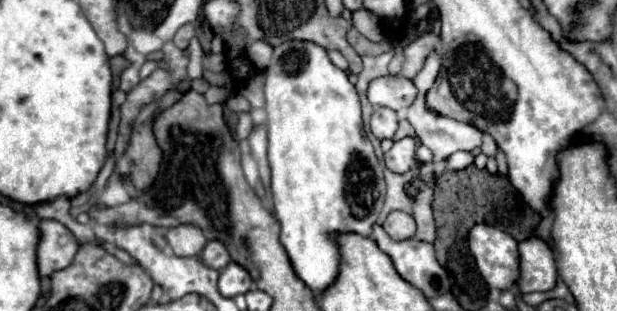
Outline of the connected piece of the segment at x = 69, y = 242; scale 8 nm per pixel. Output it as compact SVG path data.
M40 219L38 233L40 239L36 257L38 257L38 273L42 277L48 277L54 271L68 267L74 261L74 255L80 245L62 223L52 219Z

